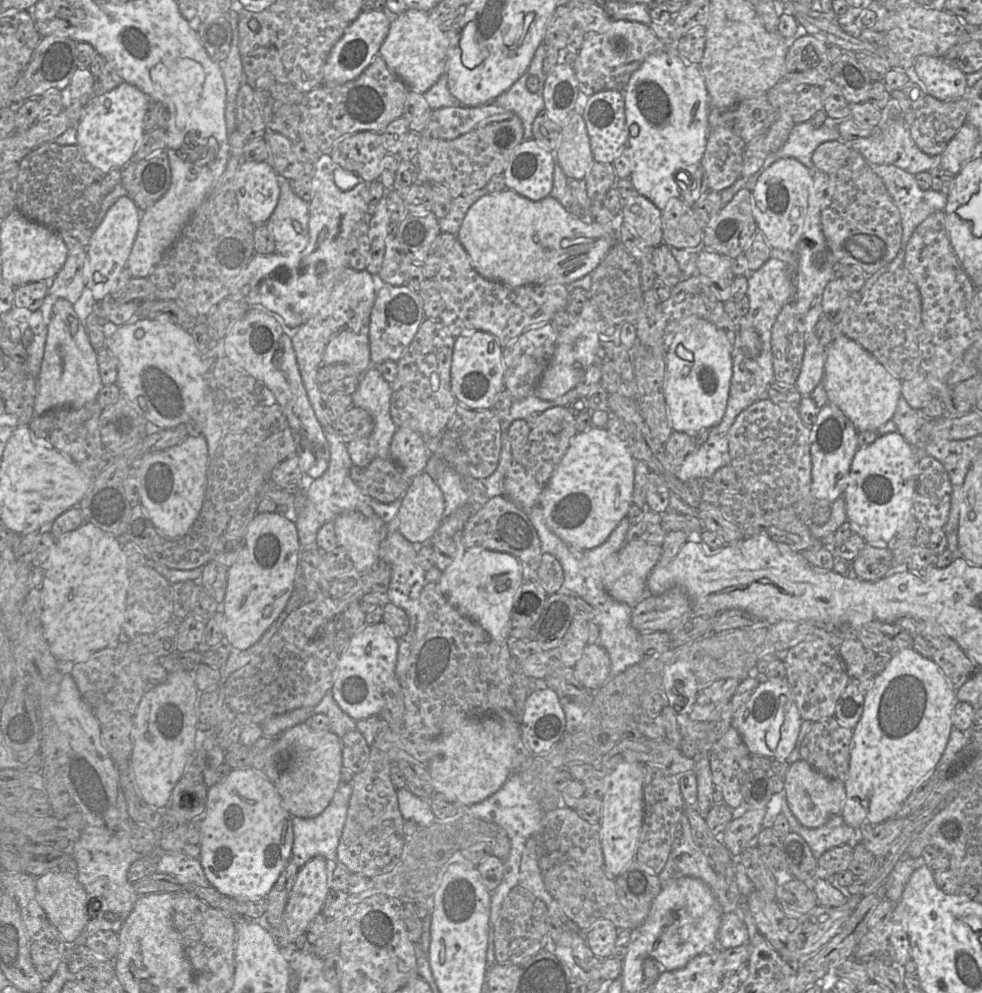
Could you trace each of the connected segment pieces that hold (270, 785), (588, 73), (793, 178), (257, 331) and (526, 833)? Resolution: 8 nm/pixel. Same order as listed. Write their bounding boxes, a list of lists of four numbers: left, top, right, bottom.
[[199,767,293,898],[573,20,666,97],[751,158,811,252],[222,307,329,479],[459,773,544,972]]

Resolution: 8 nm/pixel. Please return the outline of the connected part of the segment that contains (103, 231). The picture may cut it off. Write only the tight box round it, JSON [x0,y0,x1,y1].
[84,194,141,302]

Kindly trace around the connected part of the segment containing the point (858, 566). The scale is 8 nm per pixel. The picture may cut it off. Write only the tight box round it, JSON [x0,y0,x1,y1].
[852,544,892,582]

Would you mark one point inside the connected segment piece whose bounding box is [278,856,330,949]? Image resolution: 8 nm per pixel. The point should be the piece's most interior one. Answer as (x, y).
(310, 889)

